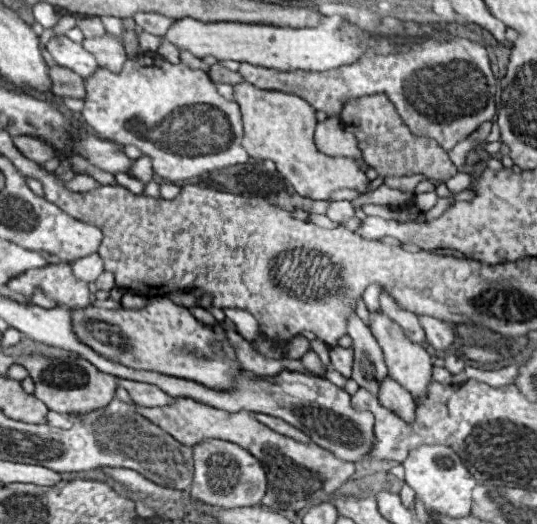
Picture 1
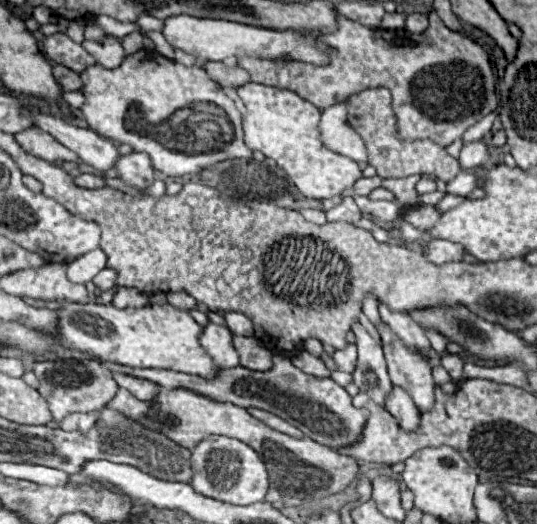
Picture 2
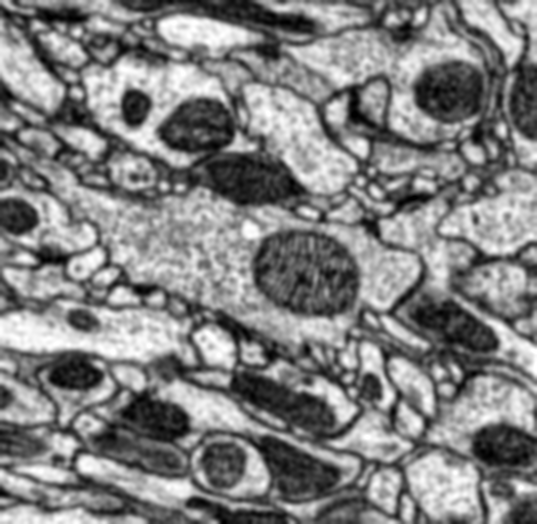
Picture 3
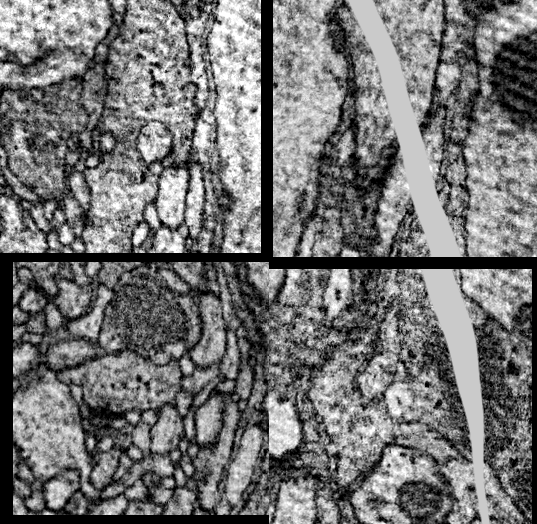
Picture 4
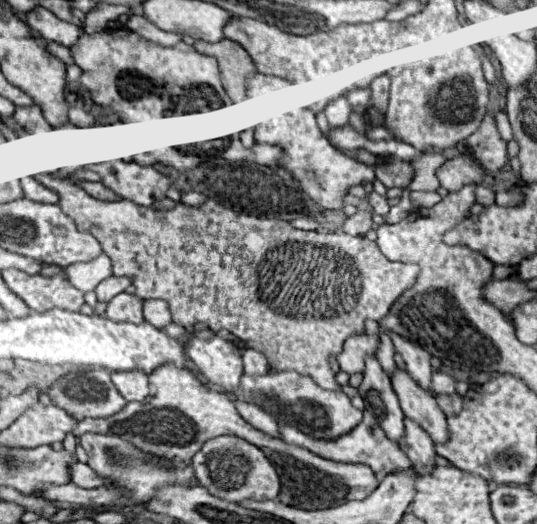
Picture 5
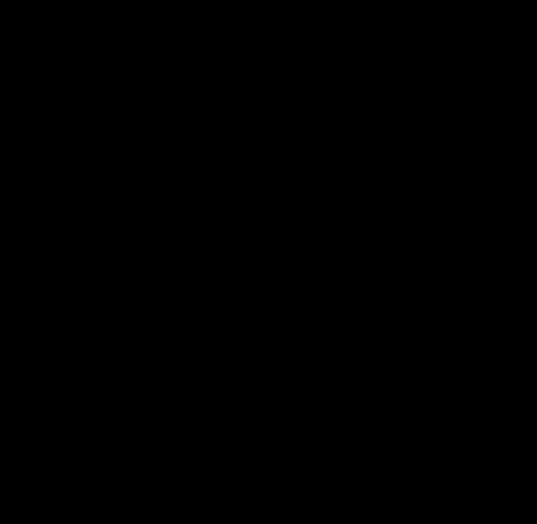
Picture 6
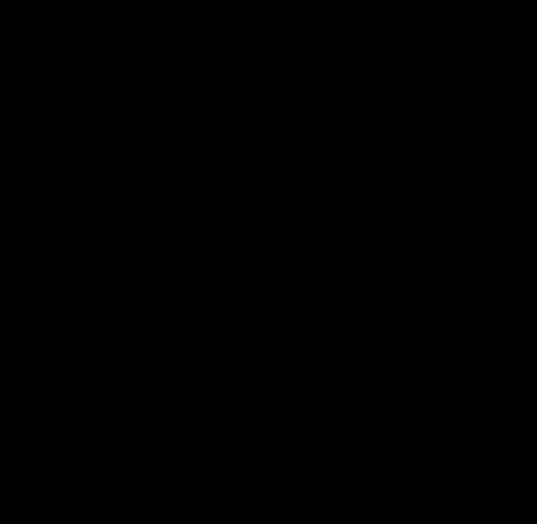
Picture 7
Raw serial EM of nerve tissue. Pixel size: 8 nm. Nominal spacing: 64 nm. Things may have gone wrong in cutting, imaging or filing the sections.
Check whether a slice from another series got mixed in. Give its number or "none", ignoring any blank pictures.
4

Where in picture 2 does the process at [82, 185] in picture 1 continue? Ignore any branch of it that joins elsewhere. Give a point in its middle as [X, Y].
[87, 181]

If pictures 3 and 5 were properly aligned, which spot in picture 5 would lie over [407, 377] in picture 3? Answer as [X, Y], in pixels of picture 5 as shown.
[410, 387]

